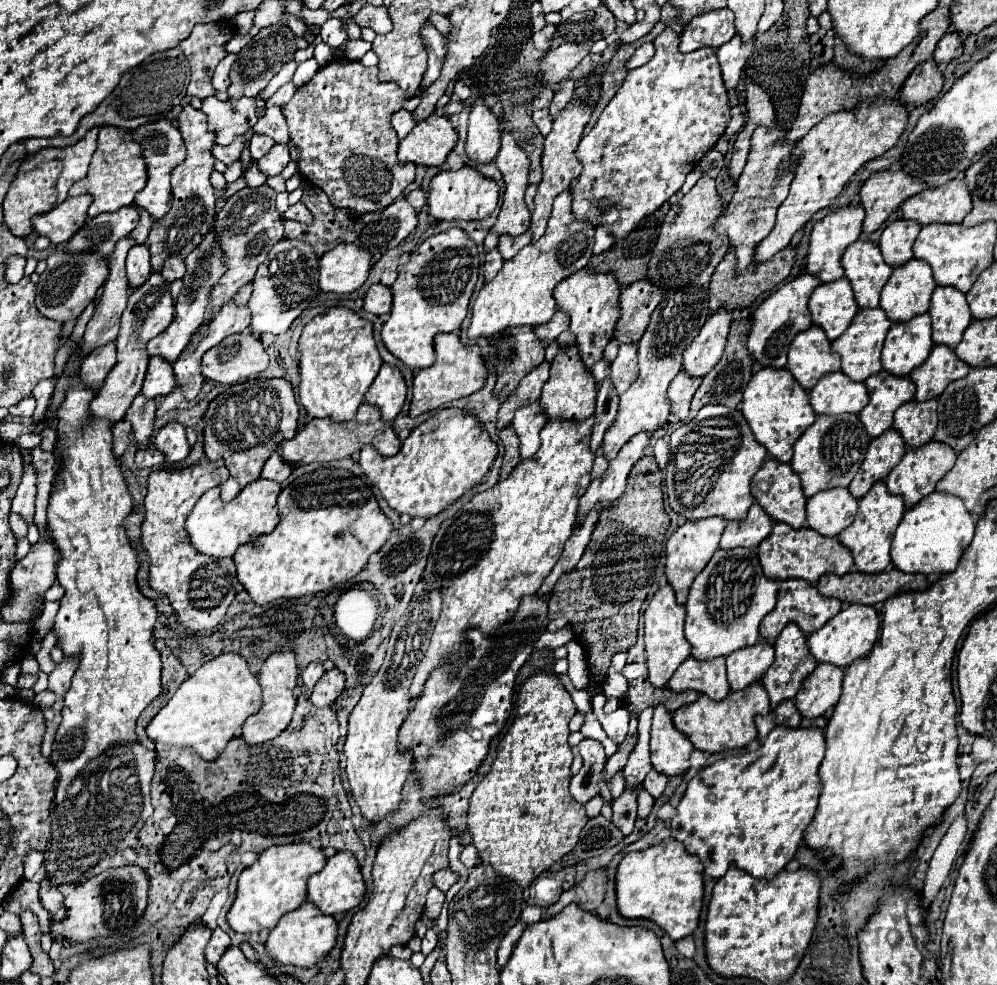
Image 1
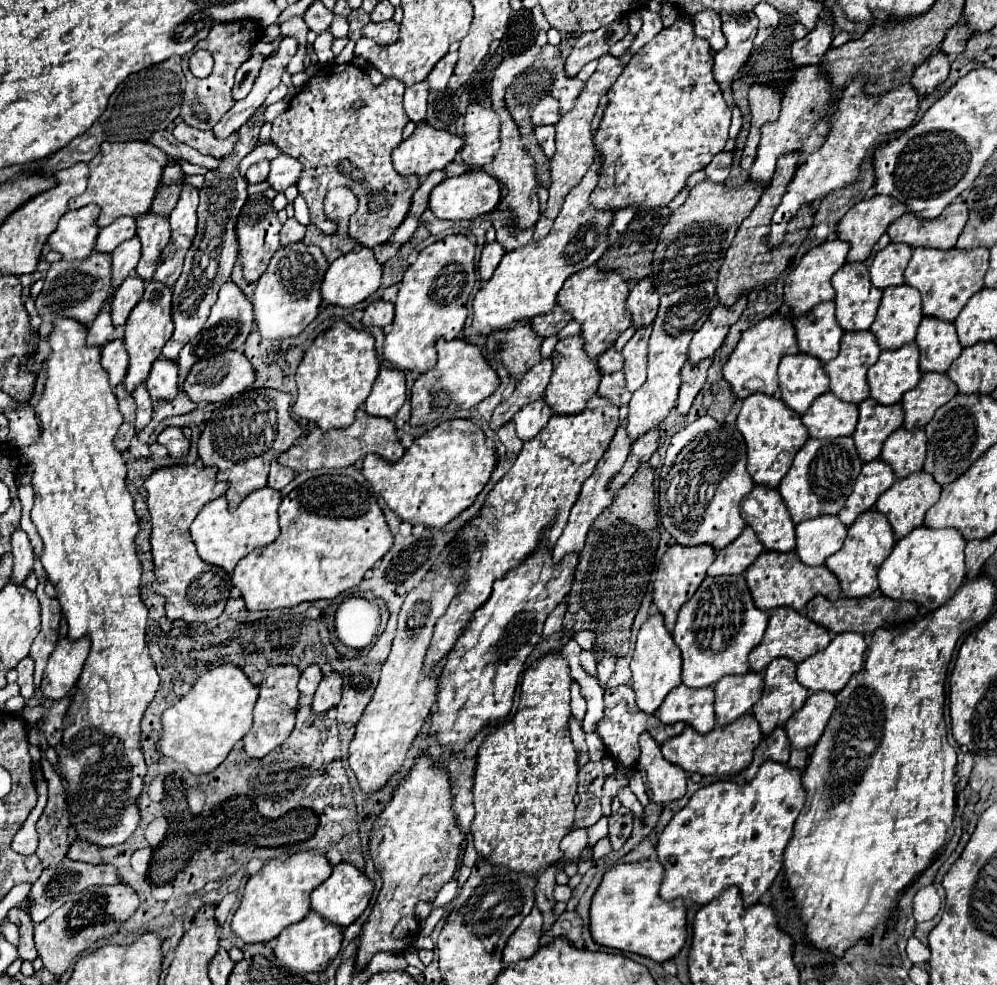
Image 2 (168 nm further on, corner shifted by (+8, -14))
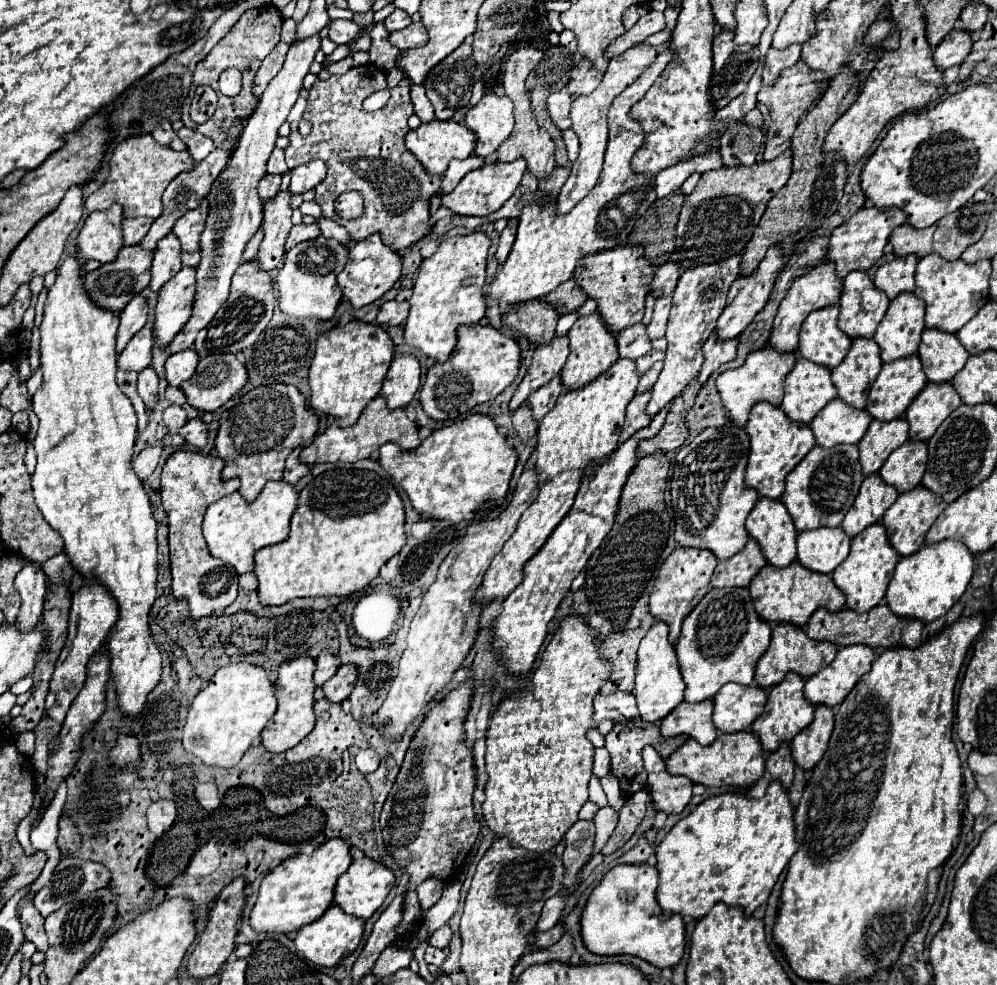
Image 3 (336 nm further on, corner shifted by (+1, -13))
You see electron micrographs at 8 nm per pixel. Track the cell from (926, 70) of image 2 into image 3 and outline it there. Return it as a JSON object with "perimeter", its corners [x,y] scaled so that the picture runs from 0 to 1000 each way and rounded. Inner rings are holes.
{"perimeter":[[[965,29],[953,31],[937,52],[939,70],[949,72],[951,68],[963,66],[971,58],[973,50],[975,50],[975,40],[969,31]]]}

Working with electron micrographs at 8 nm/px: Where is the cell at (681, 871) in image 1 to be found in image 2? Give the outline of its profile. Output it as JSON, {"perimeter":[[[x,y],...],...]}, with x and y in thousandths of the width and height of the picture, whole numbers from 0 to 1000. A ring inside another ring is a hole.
{"perimeter":[[[649,873],[645,877],[619,877],[611,881],[595,908],[593,924],[591,924],[591,944],[595,954],[607,962],[619,962],[625,966],[635,966],[657,977],[673,975],[687,958],[689,952],[689,934],[687,934],[687,920],[685,914],[665,916],[661,912],[661,899],[665,893],[665,879],[659,873]]]}

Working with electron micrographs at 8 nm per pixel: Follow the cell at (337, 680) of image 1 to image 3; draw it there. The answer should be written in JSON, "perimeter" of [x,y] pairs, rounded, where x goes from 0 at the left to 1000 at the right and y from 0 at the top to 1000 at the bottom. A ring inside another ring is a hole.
{"perimeter":[[[343,675],[337,681],[337,687],[333,687],[333,691],[329,691],[329,695],[323,697],[327,704],[327,710],[333,714],[343,714],[353,704],[355,691],[357,691],[357,677],[355,675]]]}

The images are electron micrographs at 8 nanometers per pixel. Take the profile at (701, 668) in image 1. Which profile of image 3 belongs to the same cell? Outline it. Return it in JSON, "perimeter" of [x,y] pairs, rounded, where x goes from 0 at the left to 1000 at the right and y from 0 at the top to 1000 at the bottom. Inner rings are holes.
{"perimeter":[[[714,710],[702,712],[702,716],[684,712],[674,724],[670,724],[670,728],[666,728],[662,742],[666,748],[688,744],[696,748],[700,754],[712,756],[720,748],[720,742],[714,736],[714,720]]]}

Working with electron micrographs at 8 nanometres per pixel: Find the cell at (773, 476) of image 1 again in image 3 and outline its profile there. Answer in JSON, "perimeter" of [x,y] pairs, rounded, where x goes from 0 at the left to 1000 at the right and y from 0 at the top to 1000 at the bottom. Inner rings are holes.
{"perimeter":[[[762,505],[748,527],[748,539],[762,551],[772,574],[790,576],[798,570],[800,539],[790,517],[780,507],[770,509]]]}

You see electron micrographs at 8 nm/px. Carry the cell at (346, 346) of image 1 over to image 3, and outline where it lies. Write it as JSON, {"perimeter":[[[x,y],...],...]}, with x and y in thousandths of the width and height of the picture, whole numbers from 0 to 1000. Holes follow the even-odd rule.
{"perimeter":[[[351,326],[345,332],[335,332],[319,342],[317,360],[309,375],[311,413],[317,419],[341,425],[343,434],[359,427],[363,415],[381,399],[385,381],[393,369],[395,354],[391,340],[375,328]]]}

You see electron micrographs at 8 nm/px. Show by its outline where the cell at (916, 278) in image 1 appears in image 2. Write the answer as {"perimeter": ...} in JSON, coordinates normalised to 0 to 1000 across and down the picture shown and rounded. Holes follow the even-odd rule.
{"perimeter":[[[894,290],[886,294],[880,323],[874,331],[884,355],[900,355],[918,345],[926,323],[924,298],[914,290]]]}

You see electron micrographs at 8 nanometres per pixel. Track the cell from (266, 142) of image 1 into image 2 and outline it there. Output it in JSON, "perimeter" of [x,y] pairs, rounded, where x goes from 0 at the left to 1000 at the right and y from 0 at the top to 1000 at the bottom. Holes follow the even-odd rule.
{"perimeter":[[[262,162],[262,164],[254,166],[254,169],[248,173],[248,177],[246,177],[246,181],[248,181],[250,187],[266,185],[268,179],[270,179],[270,162]]]}

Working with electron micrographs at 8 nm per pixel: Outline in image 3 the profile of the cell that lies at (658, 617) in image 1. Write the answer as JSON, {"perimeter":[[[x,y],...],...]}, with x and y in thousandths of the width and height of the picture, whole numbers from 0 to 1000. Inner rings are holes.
{"perimeter":[[[658,630],[640,657],[640,675],[638,675],[638,697],[634,702],[640,712],[640,722],[646,732],[660,734],[664,732],[684,710],[686,710],[686,691],[682,687],[682,675],[676,655],[670,651],[670,635]]]}

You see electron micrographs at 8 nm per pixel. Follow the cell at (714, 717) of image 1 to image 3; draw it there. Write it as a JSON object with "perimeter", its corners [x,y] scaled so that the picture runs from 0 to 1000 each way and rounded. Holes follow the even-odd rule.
{"perimeter":[[[756,742],[722,744],[714,756],[702,756],[700,752],[690,750],[668,771],[668,781],[674,787],[686,787],[692,793],[704,795],[708,799],[752,799],[766,785],[766,760]]]}

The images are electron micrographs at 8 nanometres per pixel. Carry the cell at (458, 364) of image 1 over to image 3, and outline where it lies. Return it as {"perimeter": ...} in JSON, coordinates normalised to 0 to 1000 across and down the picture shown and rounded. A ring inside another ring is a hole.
{"perimeter":[[[473,330],[459,334],[459,346],[449,366],[435,369],[427,379],[427,389],[421,395],[421,411],[435,427],[465,423],[477,411],[495,405],[520,381],[522,352],[520,348],[499,338],[491,330]]]}

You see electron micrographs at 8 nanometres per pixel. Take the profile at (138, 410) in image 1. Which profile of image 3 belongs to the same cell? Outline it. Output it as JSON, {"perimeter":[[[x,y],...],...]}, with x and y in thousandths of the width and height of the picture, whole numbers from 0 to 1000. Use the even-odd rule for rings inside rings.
{"perimeter":[[[152,373],[140,377],[138,381],[138,401],[146,409],[146,415],[154,415],[158,411],[158,383]]]}

